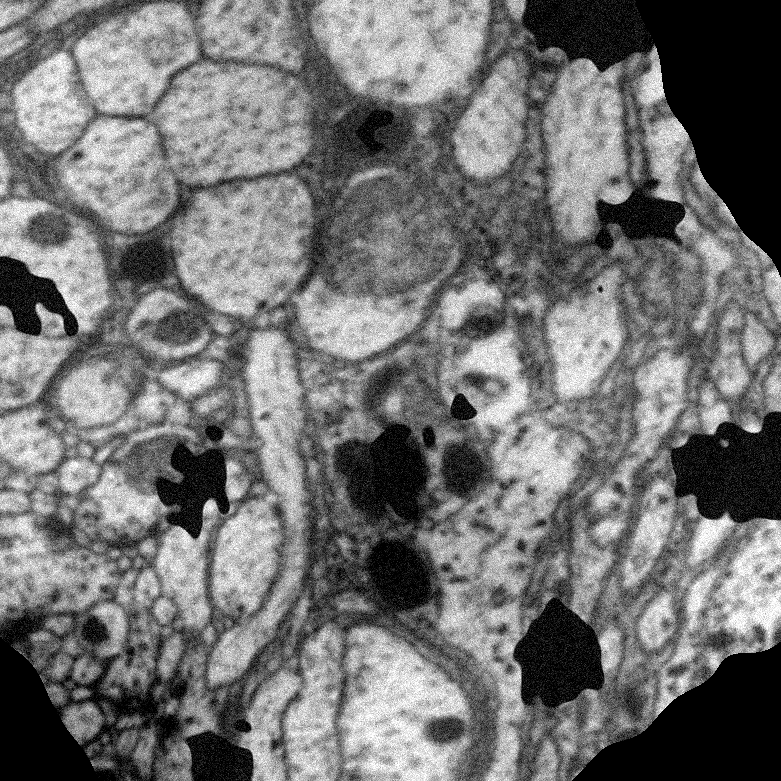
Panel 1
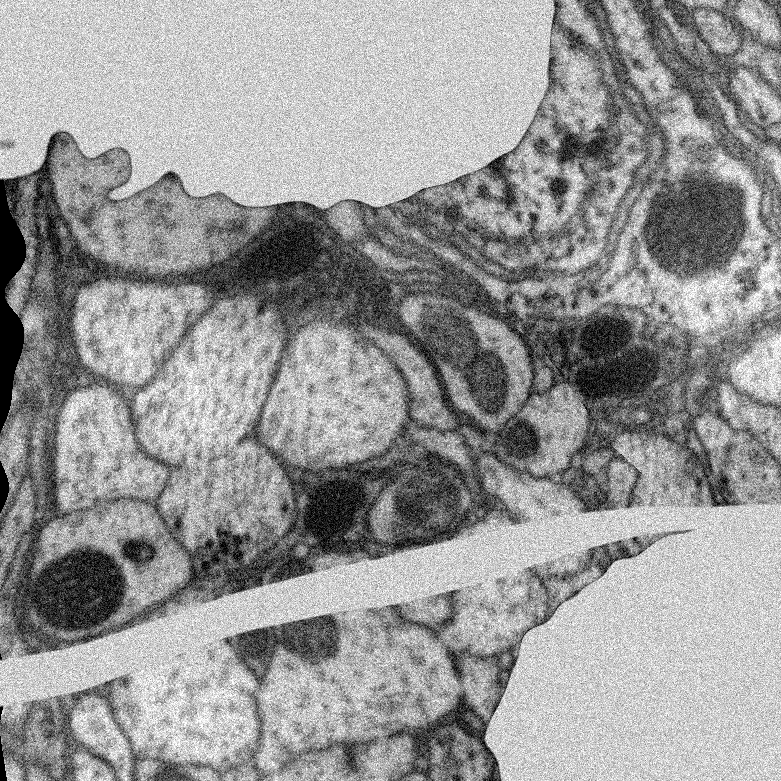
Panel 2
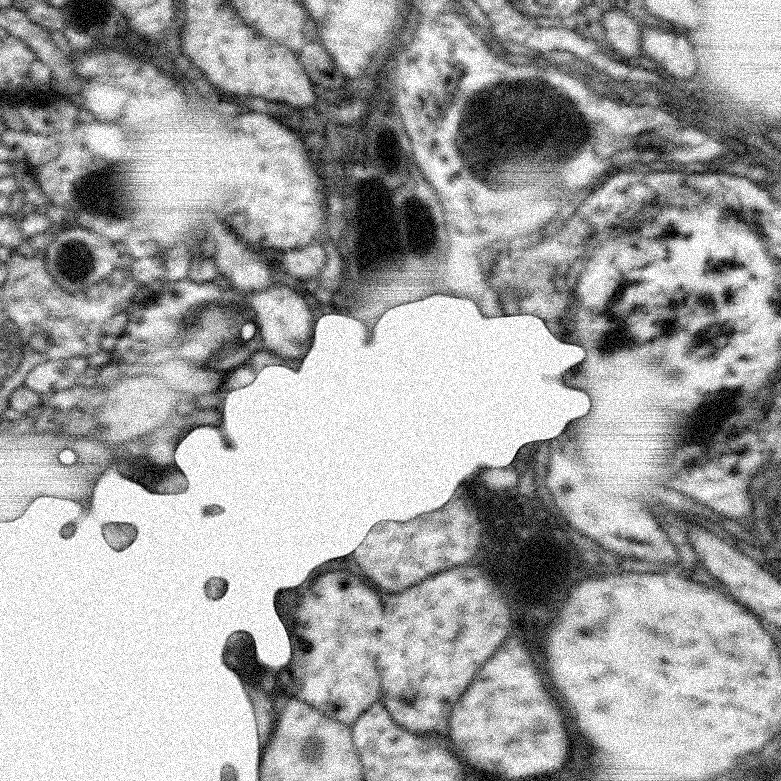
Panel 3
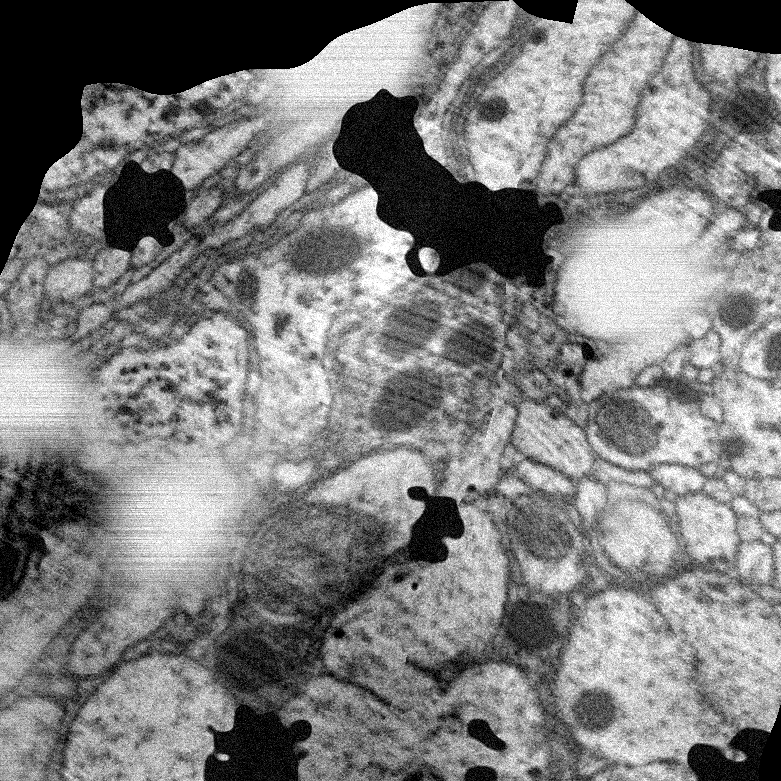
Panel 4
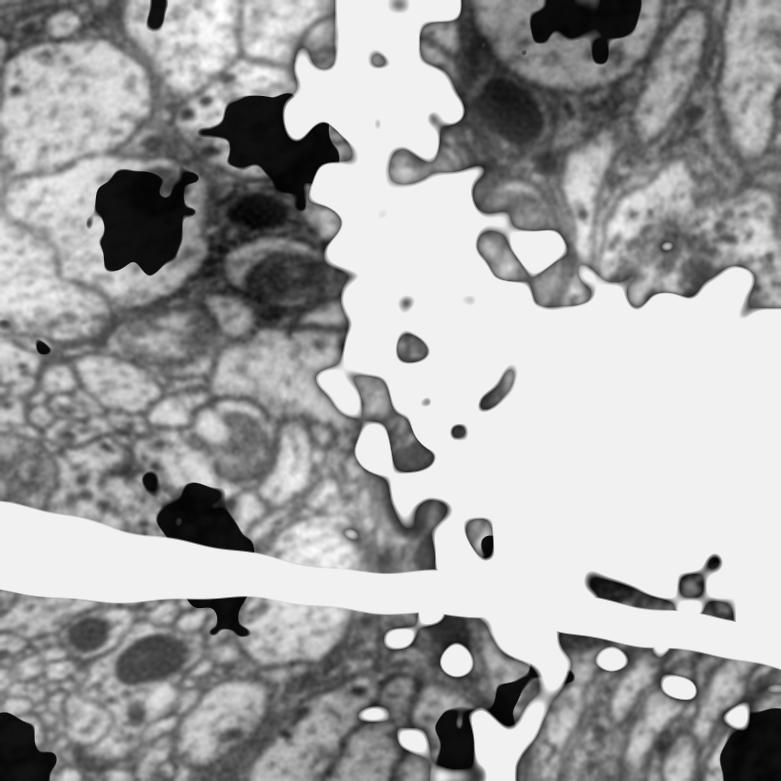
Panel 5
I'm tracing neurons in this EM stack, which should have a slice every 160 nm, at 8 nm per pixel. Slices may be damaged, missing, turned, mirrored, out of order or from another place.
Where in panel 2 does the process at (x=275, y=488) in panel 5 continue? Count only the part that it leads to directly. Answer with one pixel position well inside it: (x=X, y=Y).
(x=542, y=505)

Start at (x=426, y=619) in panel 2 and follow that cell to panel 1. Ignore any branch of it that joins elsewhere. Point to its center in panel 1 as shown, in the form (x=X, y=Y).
(x=150, y=404)

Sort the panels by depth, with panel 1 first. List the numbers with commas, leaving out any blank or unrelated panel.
1, 4, 5, 3, 2

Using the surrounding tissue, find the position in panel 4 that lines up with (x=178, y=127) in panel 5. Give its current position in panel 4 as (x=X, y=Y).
(x=556, y=758)

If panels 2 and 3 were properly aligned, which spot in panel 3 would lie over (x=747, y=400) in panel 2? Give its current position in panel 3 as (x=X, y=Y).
(x=328, y=55)

